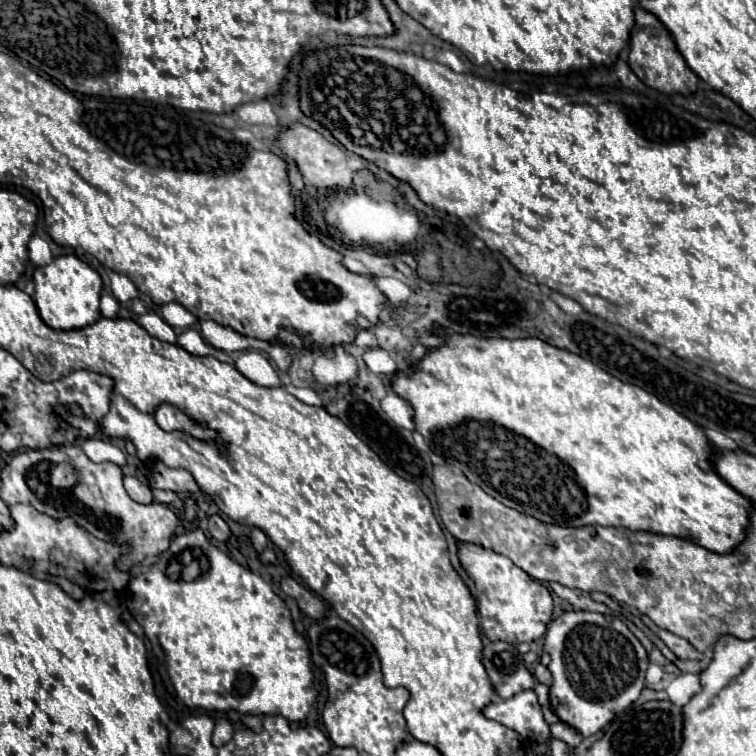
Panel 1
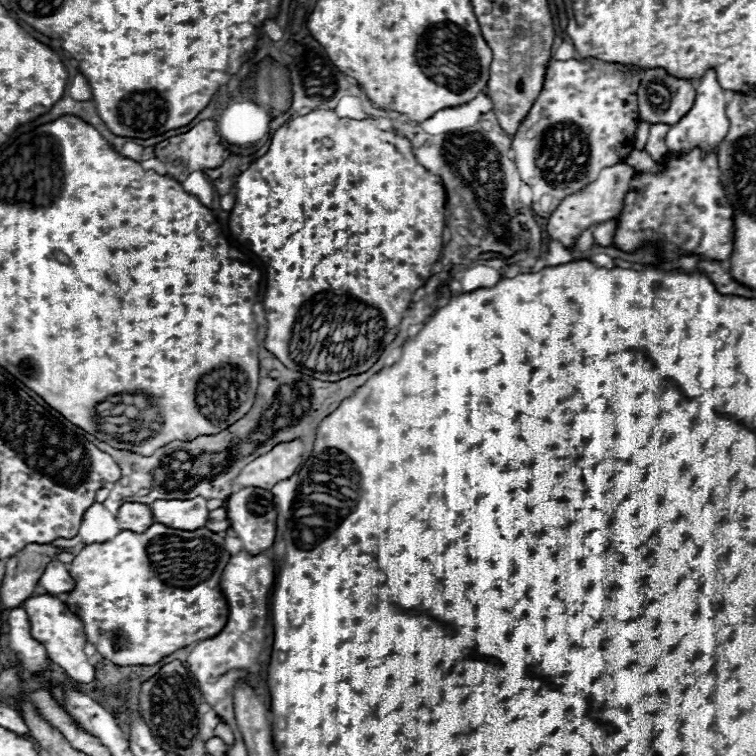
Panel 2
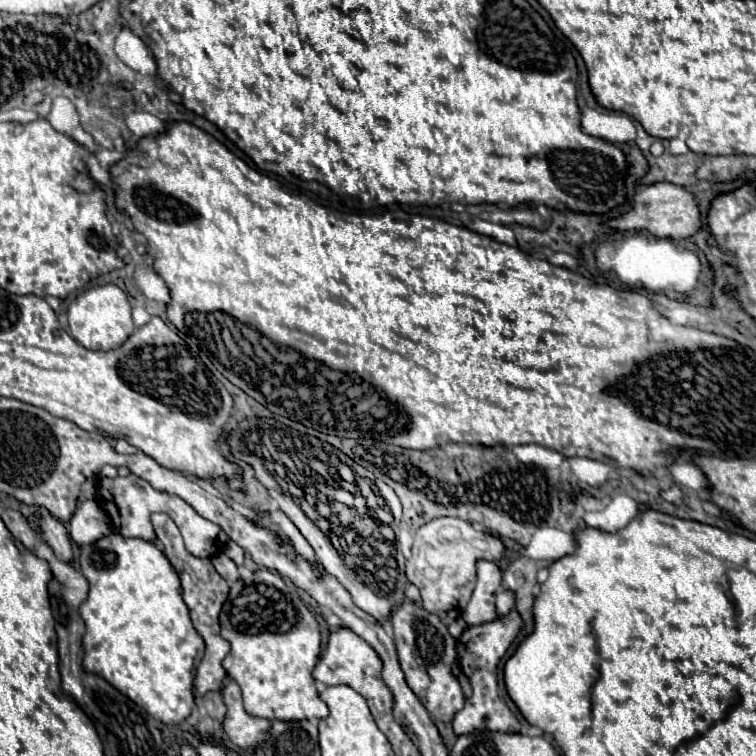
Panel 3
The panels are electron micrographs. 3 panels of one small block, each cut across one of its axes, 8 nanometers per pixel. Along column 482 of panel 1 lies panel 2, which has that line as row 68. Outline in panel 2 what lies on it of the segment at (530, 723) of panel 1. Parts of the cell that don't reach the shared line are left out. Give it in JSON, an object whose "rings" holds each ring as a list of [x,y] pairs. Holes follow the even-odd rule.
{"rings":[[[710,68],[698,82],[696,82],[696,100],[692,110],[674,126],[670,126],[666,134],[666,146],[670,154],[688,154],[692,148],[700,146],[704,152],[714,150],[728,132],[728,118],[726,118],[726,96],[722,86],[716,80],[716,70]]]}

